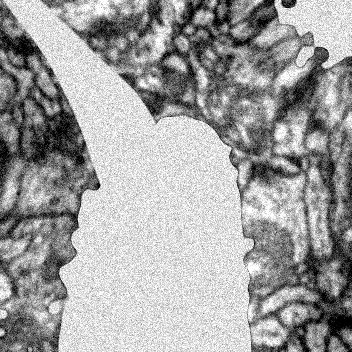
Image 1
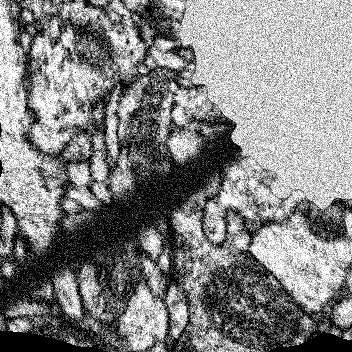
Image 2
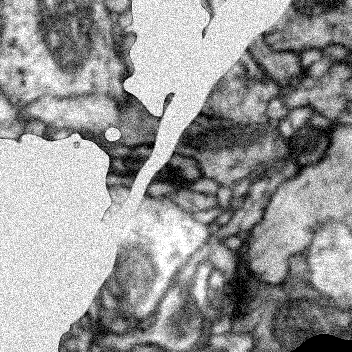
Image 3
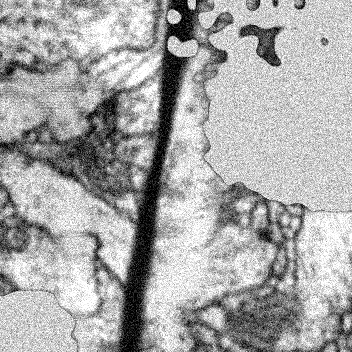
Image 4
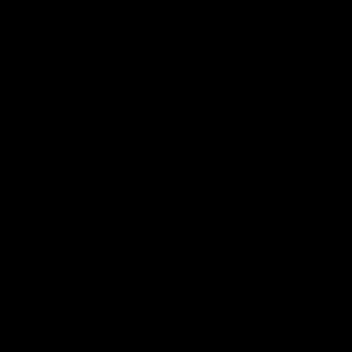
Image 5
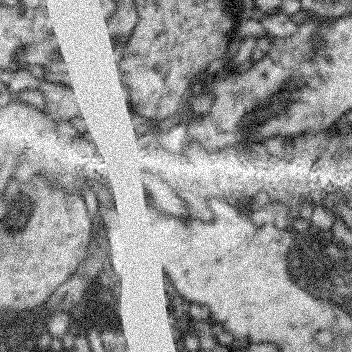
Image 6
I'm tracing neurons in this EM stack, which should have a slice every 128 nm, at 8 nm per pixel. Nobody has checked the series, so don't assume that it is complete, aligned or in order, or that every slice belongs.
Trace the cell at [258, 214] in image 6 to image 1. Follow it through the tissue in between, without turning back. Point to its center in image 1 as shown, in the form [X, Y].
[259, 248]

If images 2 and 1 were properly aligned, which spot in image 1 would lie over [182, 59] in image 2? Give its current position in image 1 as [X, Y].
[188, 37]

